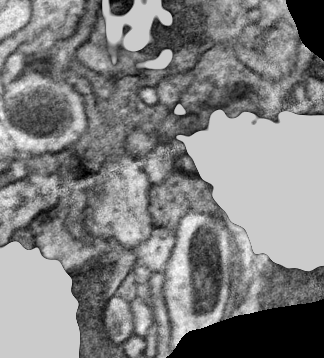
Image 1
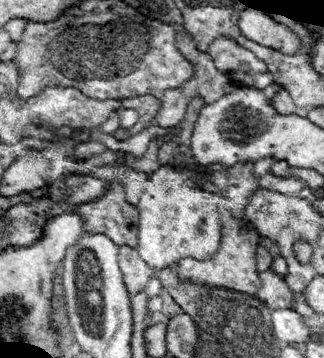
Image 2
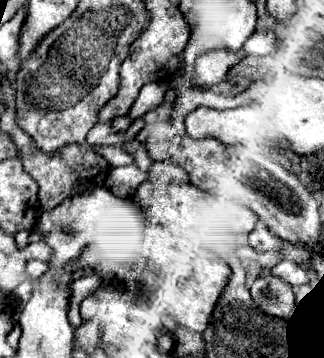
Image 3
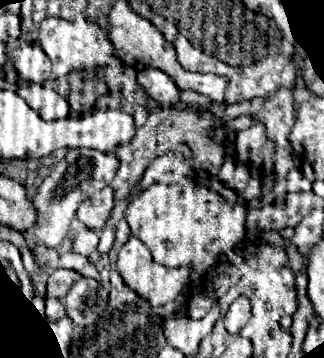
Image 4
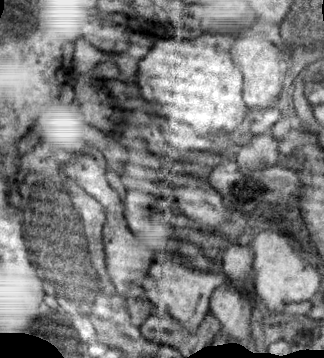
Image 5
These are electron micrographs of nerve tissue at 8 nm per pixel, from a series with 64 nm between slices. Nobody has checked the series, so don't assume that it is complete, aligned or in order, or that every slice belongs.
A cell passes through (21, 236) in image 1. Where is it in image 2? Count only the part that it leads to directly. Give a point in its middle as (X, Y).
(263, 261)

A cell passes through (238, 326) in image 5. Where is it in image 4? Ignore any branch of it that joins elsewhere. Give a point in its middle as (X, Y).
(31, 64)

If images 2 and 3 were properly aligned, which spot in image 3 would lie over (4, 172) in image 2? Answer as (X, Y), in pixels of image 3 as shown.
(221, 45)

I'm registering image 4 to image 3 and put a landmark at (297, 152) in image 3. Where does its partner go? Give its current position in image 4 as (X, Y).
(22, 169)

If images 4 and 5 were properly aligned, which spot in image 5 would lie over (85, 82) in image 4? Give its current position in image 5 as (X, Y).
(193, 258)

